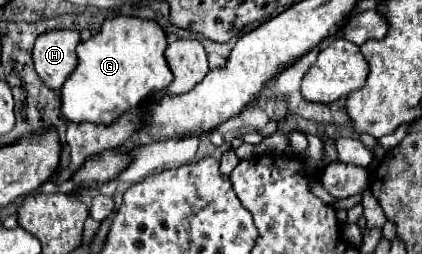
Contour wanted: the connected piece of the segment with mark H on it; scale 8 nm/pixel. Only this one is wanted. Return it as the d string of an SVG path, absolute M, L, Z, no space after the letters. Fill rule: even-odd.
M48 31L38 37L32 49L32 59L38 77L46 87L58 91L66 77L76 69L78 31Z

